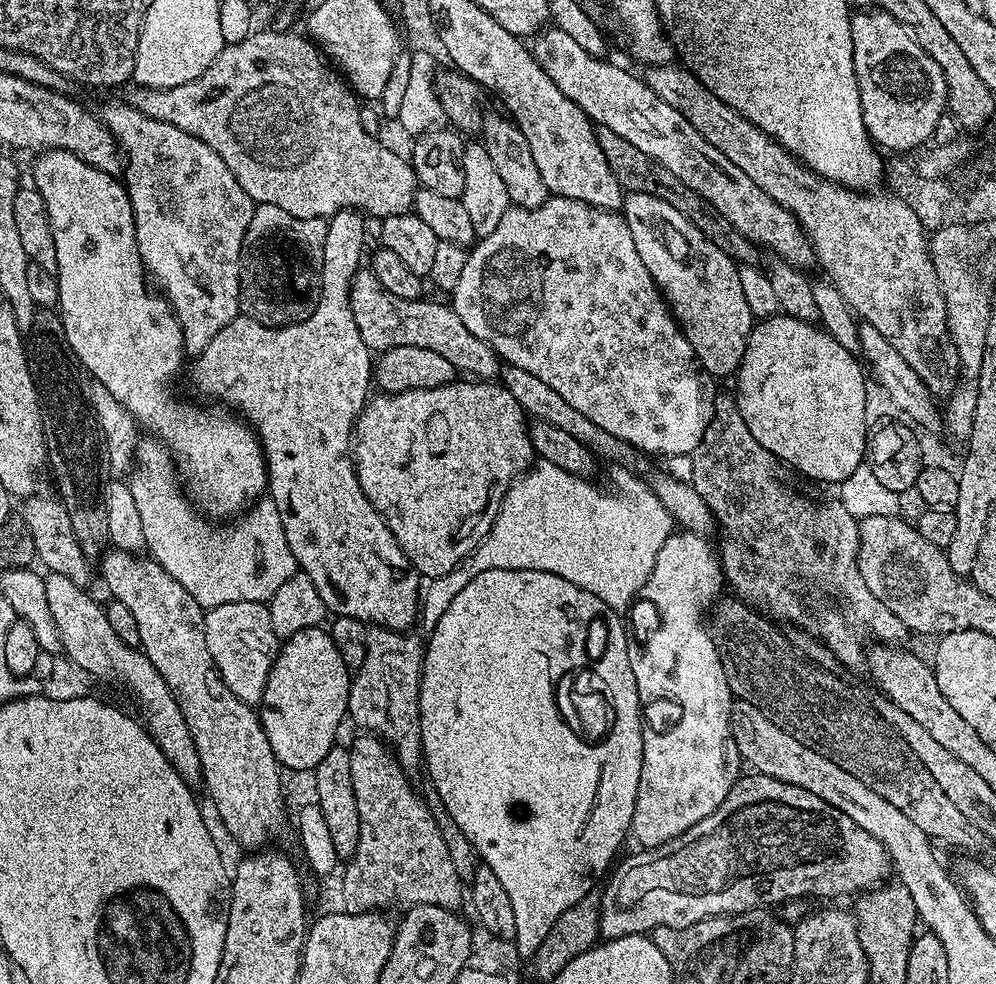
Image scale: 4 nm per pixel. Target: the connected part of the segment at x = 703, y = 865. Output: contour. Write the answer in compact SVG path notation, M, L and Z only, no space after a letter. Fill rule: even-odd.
M759 774L741 775L730 794L726 794L722 806L690 826L690 830L678 834L678 838L661 848L636 850L633 856L622 860L602 888L599 935L604 940L650 934L658 926L681 928L711 916L732 916L736 912L772 906L768 904L780 906L808 896L851 897L879 888L890 876L887 850L878 838L866 834L858 822L798 786Z

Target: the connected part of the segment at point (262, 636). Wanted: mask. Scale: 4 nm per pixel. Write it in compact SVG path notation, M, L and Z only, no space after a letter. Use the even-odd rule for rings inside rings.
M226 602L226 606L214 606L205 611L204 629L210 658L214 658L214 666L222 682L226 682L226 686L230 686L230 691L238 694L242 702L259 705L282 643L270 622L267 603Z

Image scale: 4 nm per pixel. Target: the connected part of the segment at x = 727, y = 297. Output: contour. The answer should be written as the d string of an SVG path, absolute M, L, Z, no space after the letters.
M628 192L624 198L622 215L626 226L630 226L630 234L634 234L634 246L638 250L638 258L642 258L642 263L646 265L646 270L650 270L650 278L656 283L661 296L666 298L666 303L672 315L676 317L676 323L680 325L680 330L684 333L684 337L690 342L690 346L694 350L698 362L702 365L705 372L713 378L719 378L719 376L731 377L736 369L740 367L742 354L746 350L746 342L750 338L754 327L754 317L750 310L750 305L746 303L746 294L742 294L740 268L738 267L737 261L731 260L726 254L722 254L722 250L718 250L718 246L714 246L714 242L706 239L702 234L702 230L698 230L698 226L694 226L686 218L682 218L682 214L678 214L678 210L674 210L674 206L670 206L666 202L654 198L654 194Z

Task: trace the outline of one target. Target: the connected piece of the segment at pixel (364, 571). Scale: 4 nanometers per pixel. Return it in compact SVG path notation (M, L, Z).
M343 208L341 212L335 212L332 216L327 217L328 229L326 230L326 246L324 247L322 278L320 279L320 297L316 308L307 318L297 324L285 324L283 328L271 328L249 316L243 314L236 316L226 326L222 326L222 330L218 330L218 334L214 334L210 346L206 346L206 350L195 357L193 364L196 365L192 368L192 384L202 395L212 399L209 401L219 402L242 414L243 419L254 429L260 446L264 449L264 463L268 465L267 491L271 495L274 506L278 506L278 518L282 518L282 530L286 530L286 542L290 542L290 550L294 554L299 571L305 572L310 578L310 582L314 582L314 586L318 586L318 594L322 594L325 609L336 616L358 618L369 626L408 630L418 620L418 609L422 603L422 577L412 567L412 563L408 561L406 554L398 546L394 534L388 529L386 522L378 514L378 510L374 510L370 498L366 498L366 494L362 494L362 486L356 477L354 463L356 420L370 399L368 387L371 389L374 384L374 353L366 346L366 342L362 342L362 334L358 334L358 324L354 322L354 314L350 306L352 280L362 268L360 255L364 252L363 219L365 220L365 217L359 211L351 208Z

